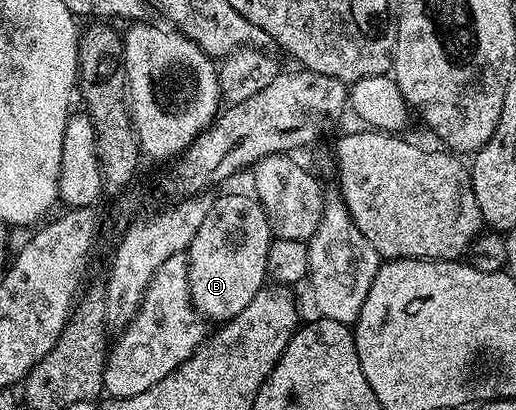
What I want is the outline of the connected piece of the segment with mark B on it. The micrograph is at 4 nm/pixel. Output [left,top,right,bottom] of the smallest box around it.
[185,195,273,325]

